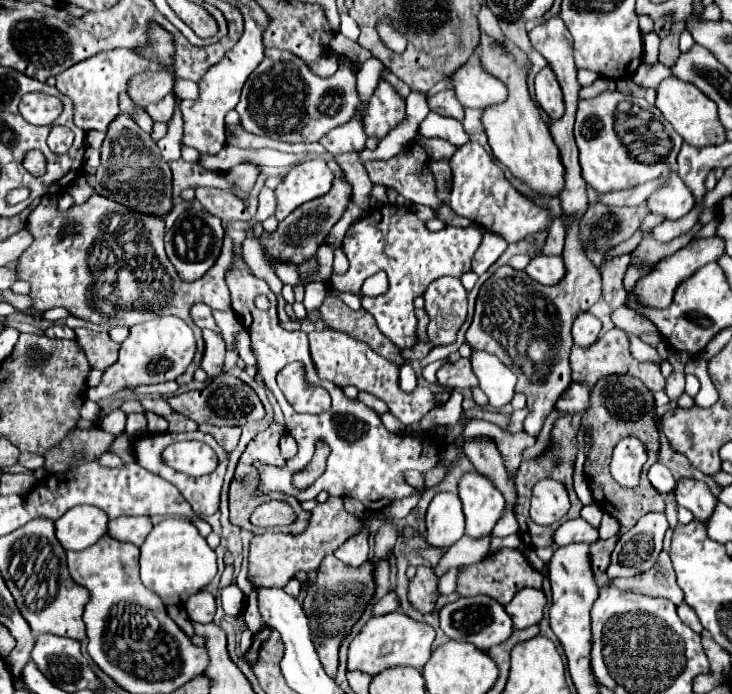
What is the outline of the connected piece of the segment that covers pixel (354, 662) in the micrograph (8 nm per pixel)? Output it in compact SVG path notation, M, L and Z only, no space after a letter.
M402 611L386 613L382 617L372 617L362 631L354 637L348 649L348 671L362 671L368 675L378 675L392 667L416 667L422 669L432 653L432 641L436 631L424 623L416 621Z

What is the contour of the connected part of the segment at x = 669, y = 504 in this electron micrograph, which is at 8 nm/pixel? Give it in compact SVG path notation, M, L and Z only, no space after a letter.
M671 491L668 497L665 500L666 510L665 515L668 520L669 526L674 530L678 525L677 519L677 502L675 499L674 492Z

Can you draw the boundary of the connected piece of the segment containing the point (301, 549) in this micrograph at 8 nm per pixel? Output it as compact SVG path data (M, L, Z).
M328 497L326 503L318 503L312 513L306 529L298 535L290 533L264 533L254 535L250 545L250 581L252 585L278 585L284 587L296 571L316 571L324 555L334 553L350 535L360 527L360 519L346 513L340 497Z

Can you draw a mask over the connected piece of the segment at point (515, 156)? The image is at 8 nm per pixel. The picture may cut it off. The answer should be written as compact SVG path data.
M480 35L478 45L480 65L506 83L508 87L508 99L500 105L486 107L482 111L482 123L488 135L488 143L492 147L494 157L506 165L516 179L520 179L524 185L528 185L538 197L560 197L560 191L564 189L564 163L560 159L560 149L556 147L548 123L540 117L538 105L530 99L528 87L526 87L526 75L528 69L518 69L514 61L500 49L492 45L492 39L488 35Z

